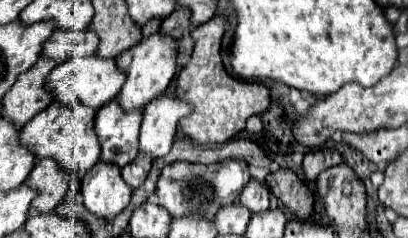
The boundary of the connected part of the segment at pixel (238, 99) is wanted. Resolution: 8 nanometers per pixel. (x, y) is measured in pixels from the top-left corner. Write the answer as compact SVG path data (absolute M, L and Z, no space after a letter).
M214 16L212 20L194 28L192 38L196 42L190 62L180 70L176 80L176 96L194 106L194 114L180 120L180 128L200 144L224 144L244 130L246 118L262 114L270 104L270 90L262 82L242 80L226 72L220 46L224 36L224 20Z

